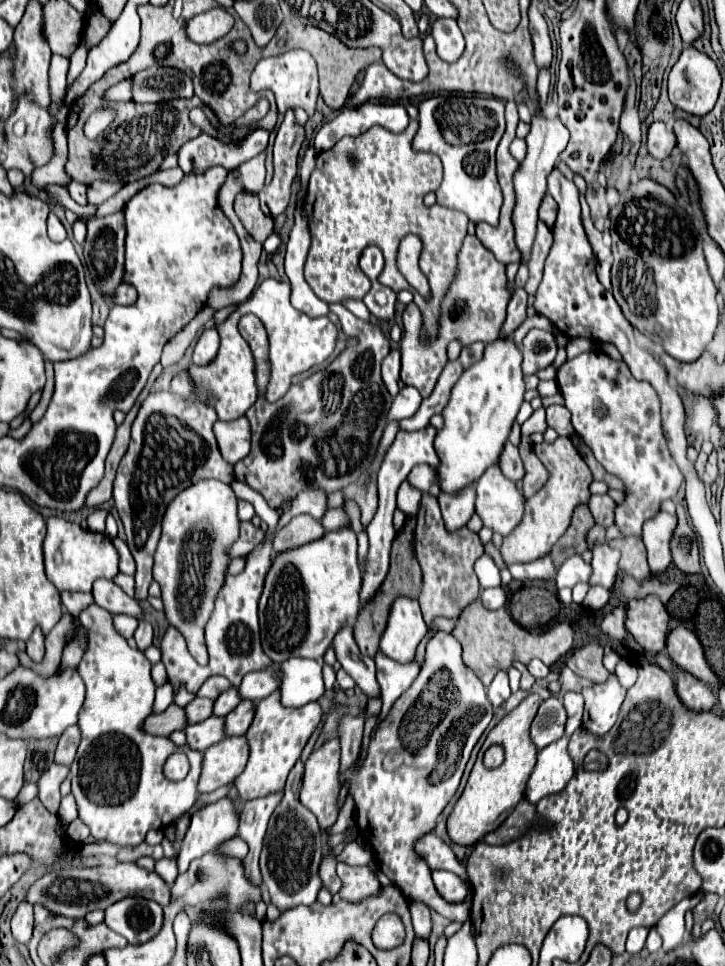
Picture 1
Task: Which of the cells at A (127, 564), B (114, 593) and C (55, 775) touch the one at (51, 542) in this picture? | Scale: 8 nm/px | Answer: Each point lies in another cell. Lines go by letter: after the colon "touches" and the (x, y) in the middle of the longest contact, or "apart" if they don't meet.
A: touches (117, 555)
B: touches (98, 579)
C: apart

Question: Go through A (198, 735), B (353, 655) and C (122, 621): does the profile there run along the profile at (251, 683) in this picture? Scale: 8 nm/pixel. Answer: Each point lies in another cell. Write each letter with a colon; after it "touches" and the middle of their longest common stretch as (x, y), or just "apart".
A: apart
B: apart
C: apart

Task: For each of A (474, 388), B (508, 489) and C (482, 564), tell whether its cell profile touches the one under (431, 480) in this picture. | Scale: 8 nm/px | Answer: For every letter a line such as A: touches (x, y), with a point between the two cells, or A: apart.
A: touches (438, 479)
B: apart
C: apart

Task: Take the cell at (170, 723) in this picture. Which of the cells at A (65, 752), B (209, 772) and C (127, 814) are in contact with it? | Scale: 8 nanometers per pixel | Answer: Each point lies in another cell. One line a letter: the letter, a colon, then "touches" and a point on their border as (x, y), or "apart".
A: apart
B: apart
C: touches (150, 733)

